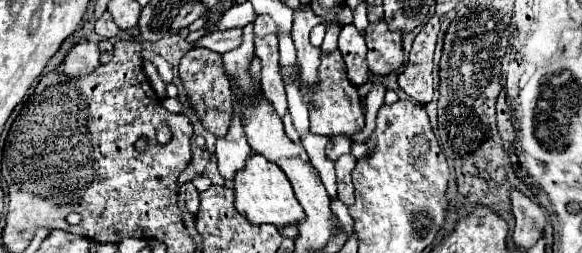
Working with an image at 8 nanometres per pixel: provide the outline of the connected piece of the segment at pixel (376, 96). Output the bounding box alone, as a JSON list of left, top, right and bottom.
[352,85,386,143]

